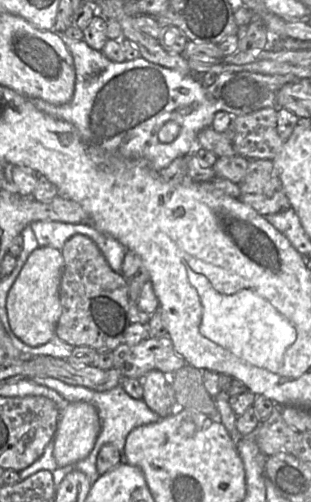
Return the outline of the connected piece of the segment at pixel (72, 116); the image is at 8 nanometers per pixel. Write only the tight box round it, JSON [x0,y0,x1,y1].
[28,39,295,172]

